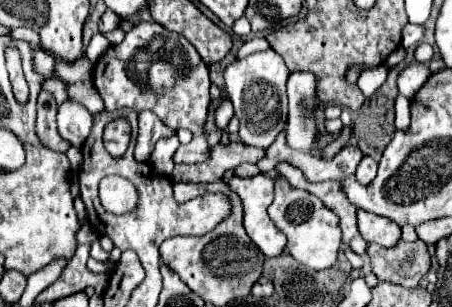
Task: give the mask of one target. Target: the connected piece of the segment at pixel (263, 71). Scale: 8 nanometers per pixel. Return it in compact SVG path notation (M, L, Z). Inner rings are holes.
M273 49L253 53L245 59L235 59L225 69L225 91L229 101L235 107L235 117L239 119L239 139L245 145L267 149L275 137L285 129L287 99L285 99L285 81L289 69L279 53Z

